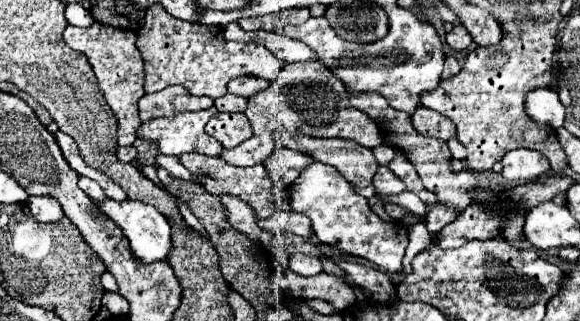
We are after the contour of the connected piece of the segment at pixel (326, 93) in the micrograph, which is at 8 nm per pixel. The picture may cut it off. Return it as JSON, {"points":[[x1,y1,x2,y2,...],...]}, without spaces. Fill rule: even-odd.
{"points":[[289,62,281,68,277,80,271,82,267,90,261,90,259,94,249,98,247,118,253,126,251,140,245,140,231,150,223,150,221,158,231,162,233,166,263,164,273,154,273,150,279,148,273,138,279,128,285,128,289,132,303,132,305,128,311,128,311,136,319,136,323,132,323,138,347,138,367,148,383,144,379,126,367,120,367,114,355,110,349,104,349,92,345,84,337,76,333,76,333,72,321,62]]}

